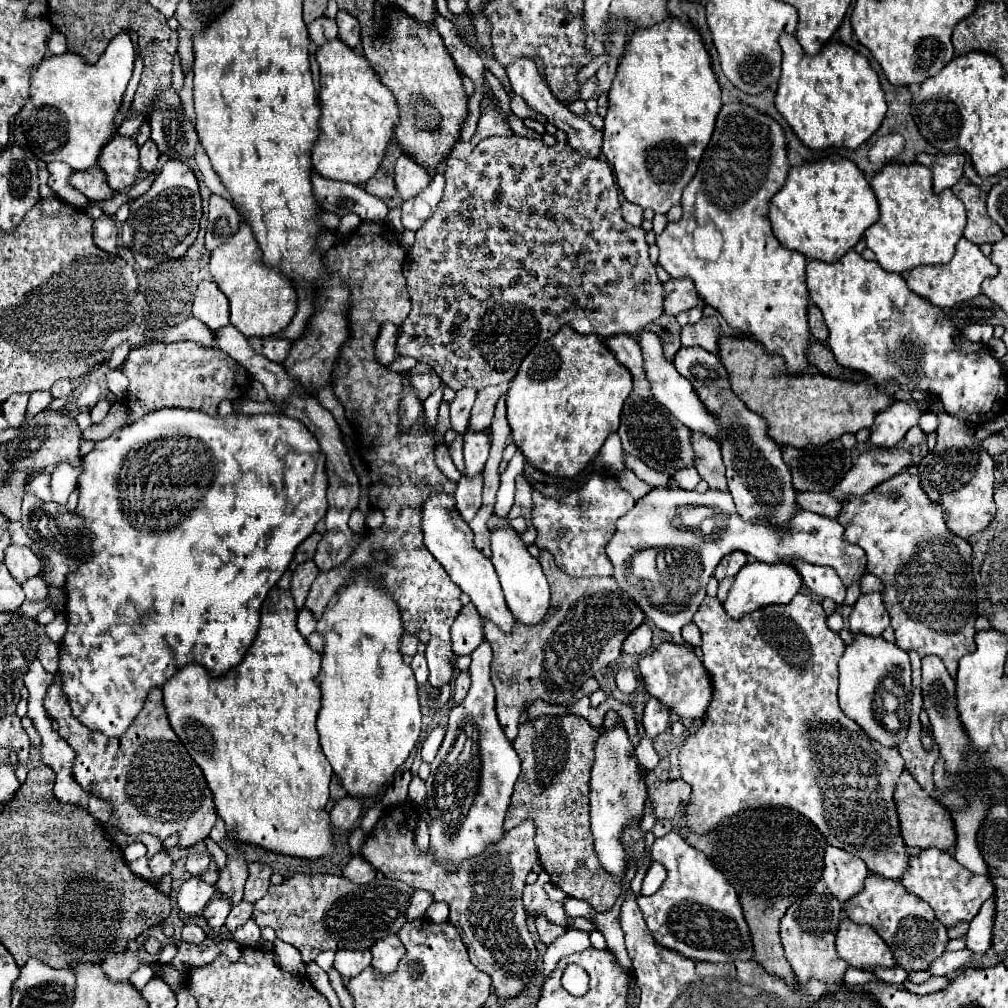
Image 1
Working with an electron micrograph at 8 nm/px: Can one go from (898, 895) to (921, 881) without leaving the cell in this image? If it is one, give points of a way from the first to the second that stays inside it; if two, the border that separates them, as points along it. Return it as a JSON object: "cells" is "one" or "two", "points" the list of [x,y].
{"cells":"two","points":[[900,881],[908,892],[919,896],[924,902],[930,904],[934,909],[936,918],[947,929]]}

